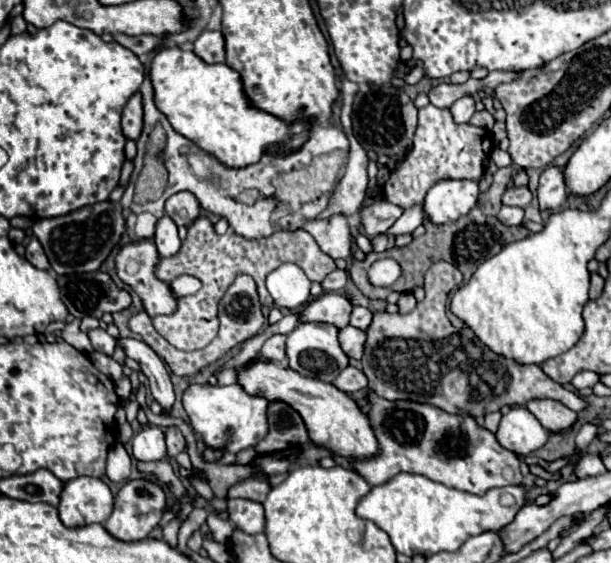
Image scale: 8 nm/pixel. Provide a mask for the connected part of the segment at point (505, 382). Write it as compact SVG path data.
M436 261L426 271L426 299L410 313L374 313L362 355L368 389L388 401L410 399L472 417L498 411L502 405L526 405L530 399L556 399L572 411L586 409L586 403L576 393L566 391L560 383L544 375L540 365L522 365L514 359L504 359L490 351L472 329L452 327L446 317L446 299L460 283L462 273L452 263Z

